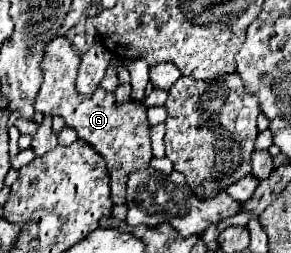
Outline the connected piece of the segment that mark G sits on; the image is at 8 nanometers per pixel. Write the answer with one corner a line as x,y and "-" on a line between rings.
55,37
53,41
49,41
45,45
45,55
43,55
43,61
41,61
43,83
41,83
41,89
39,89
37,99
35,99
35,111
43,113
43,115
59,115
59,117
63,117
65,125
71,127
71,129
75,129
77,135
79,135
79,139
83,139
99,155
103,155
105,163
107,163
109,179
111,179
111,199
113,199
113,203
121,205
121,203
125,203
125,183
127,183
127,177
133,171
147,169
149,163
151,163
151,157
153,157
153,153
151,153
151,141
149,141
151,125
147,121
145,105
139,103
139,101
129,101
129,103
123,103
123,105
115,107
115,93
107,93
101,87
97,87
91,97
81,97
77,93
77,87
75,87
77,65
81,63
79,59
81,59
81,55
71,47
71,43
69,43
67,37

